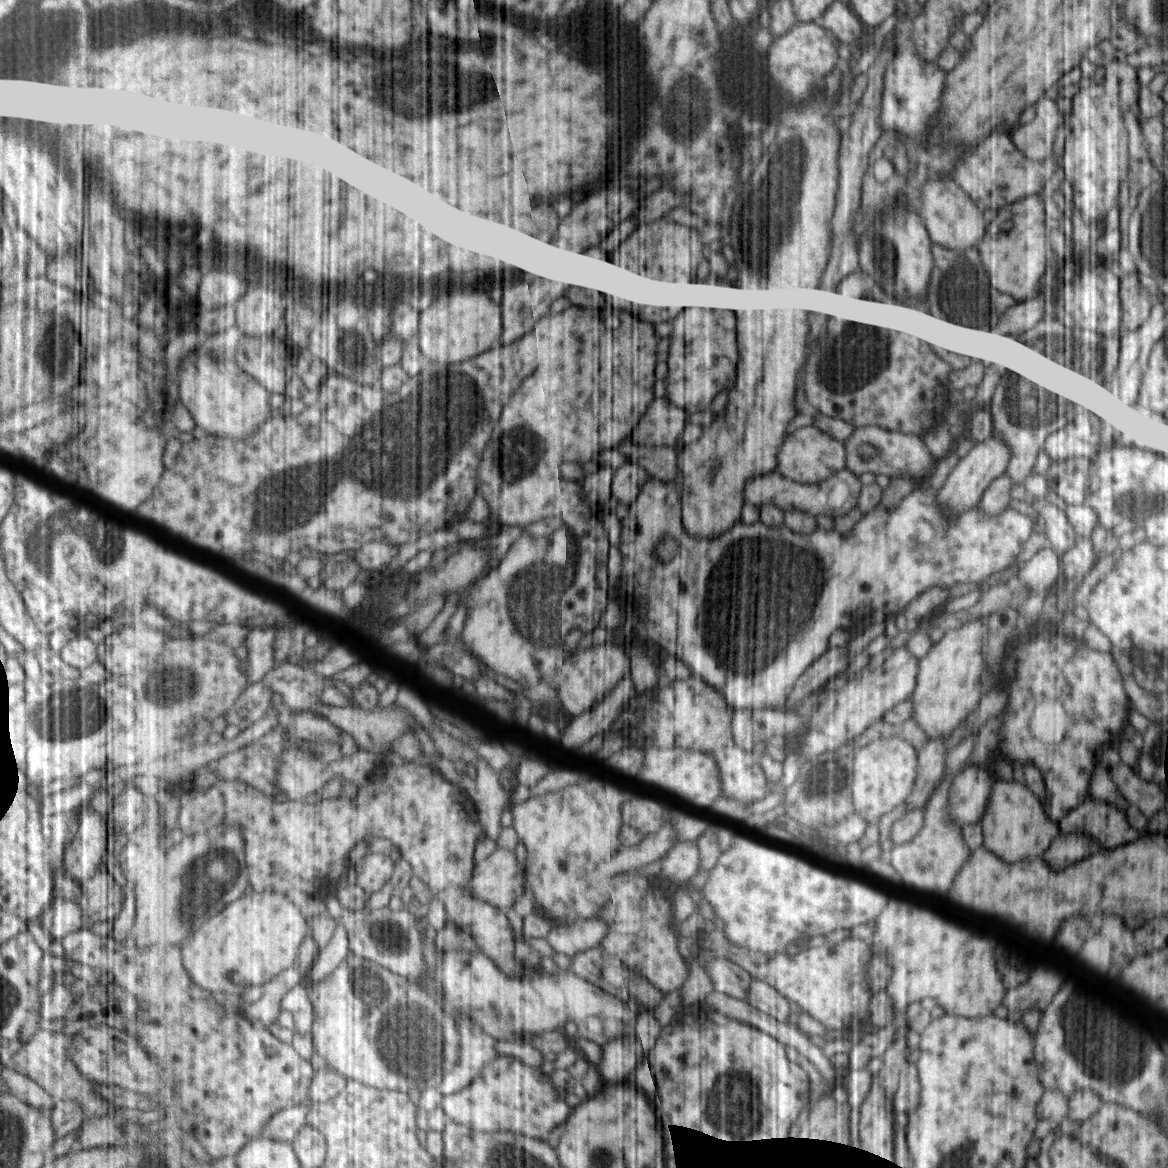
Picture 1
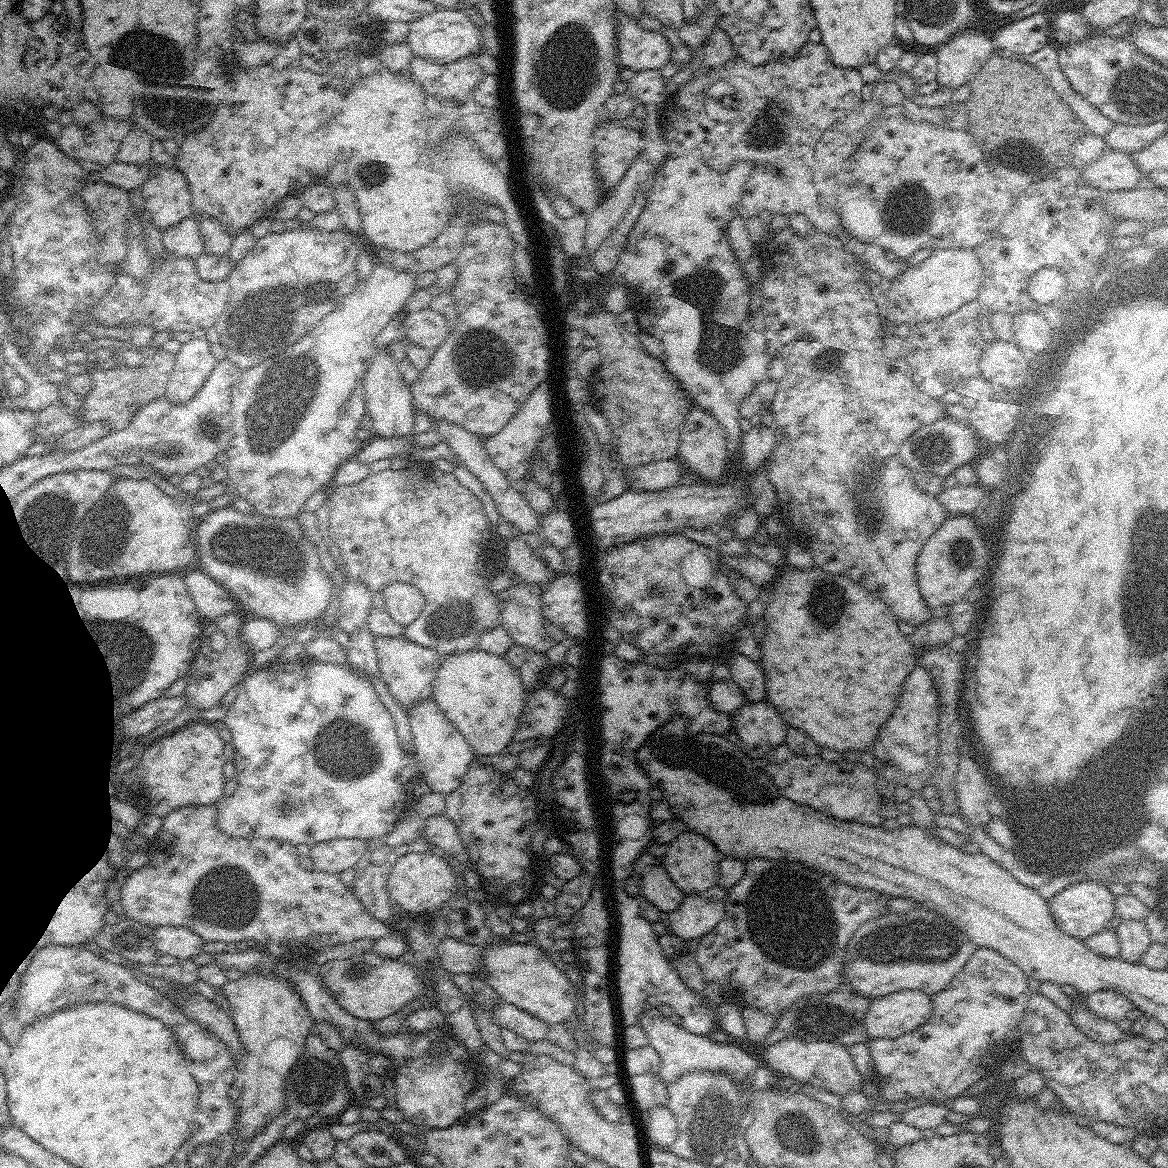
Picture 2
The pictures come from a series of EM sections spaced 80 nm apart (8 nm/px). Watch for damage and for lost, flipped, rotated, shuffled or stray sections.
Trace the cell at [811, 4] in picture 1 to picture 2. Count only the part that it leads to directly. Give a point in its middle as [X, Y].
[1134, 938]

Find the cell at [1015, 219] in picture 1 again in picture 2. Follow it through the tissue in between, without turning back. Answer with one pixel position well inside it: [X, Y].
[827, 1065]

